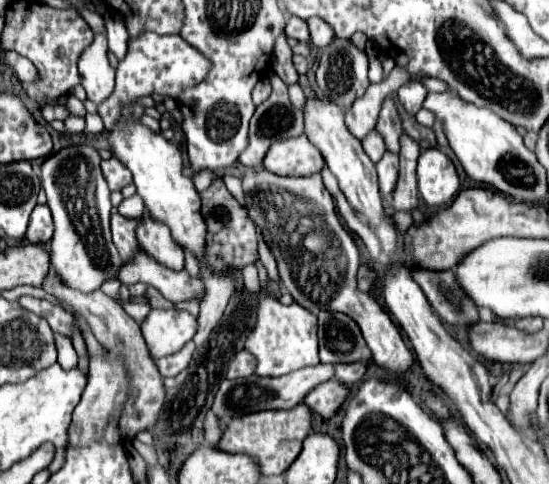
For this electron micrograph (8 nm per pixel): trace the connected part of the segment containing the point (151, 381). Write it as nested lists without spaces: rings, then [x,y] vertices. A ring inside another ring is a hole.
[[[49,273],[49,277],[45,279],[43,289],[47,293],[53,293],[57,299],[63,299],[65,303],[69,303],[73,307],[73,313],[83,315],[83,319],[89,323],[93,335],[97,337],[97,341],[109,349],[113,349],[115,353],[121,353],[125,357],[125,363],[129,365],[129,373],[133,373],[133,381],[131,381],[131,397],[125,405],[125,413],[121,417],[121,433],[125,439],[135,437],[139,431],[149,431],[151,427],[155,427],[155,423],[159,421],[161,413],[163,413],[163,405],[165,405],[165,387],[163,387],[163,377],[157,369],[157,363],[153,361],[143,333],[139,329],[139,323],[135,319],[131,319],[125,309],[115,303],[111,297],[107,297],[103,291],[97,293],[77,293],[65,285],[61,285],[61,281],[57,281],[55,273]]]

